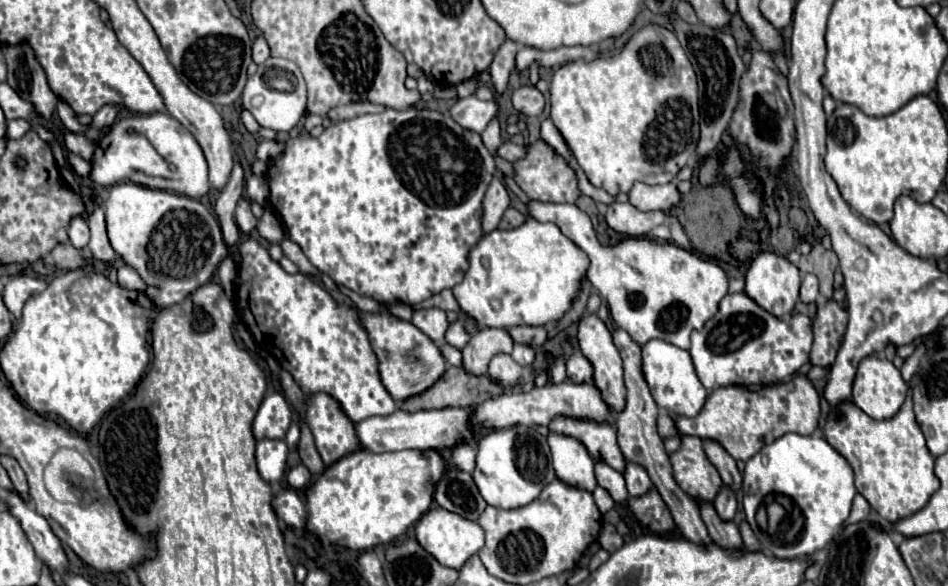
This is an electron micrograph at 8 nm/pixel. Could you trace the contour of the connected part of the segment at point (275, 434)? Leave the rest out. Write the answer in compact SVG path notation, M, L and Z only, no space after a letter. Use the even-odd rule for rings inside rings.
M281 393L267 395L253 421L253 437L261 439L285 439L291 425L291 405Z

